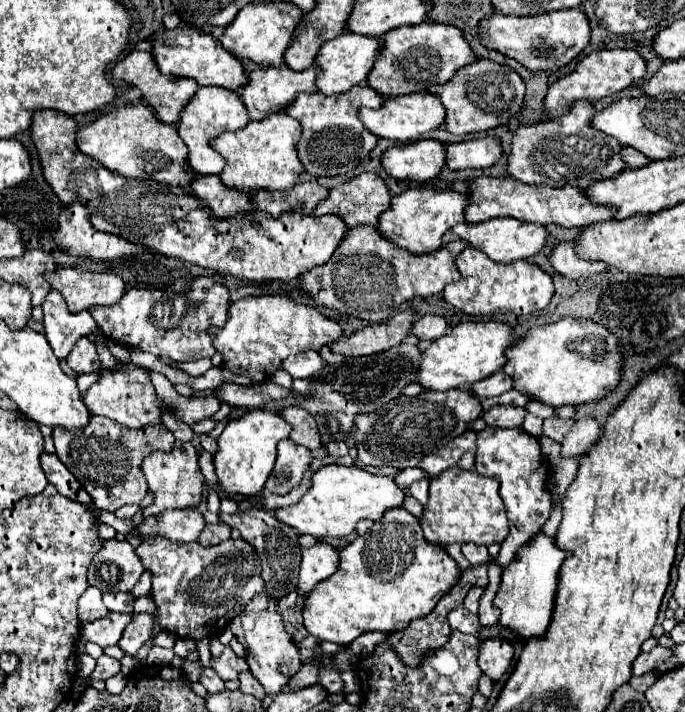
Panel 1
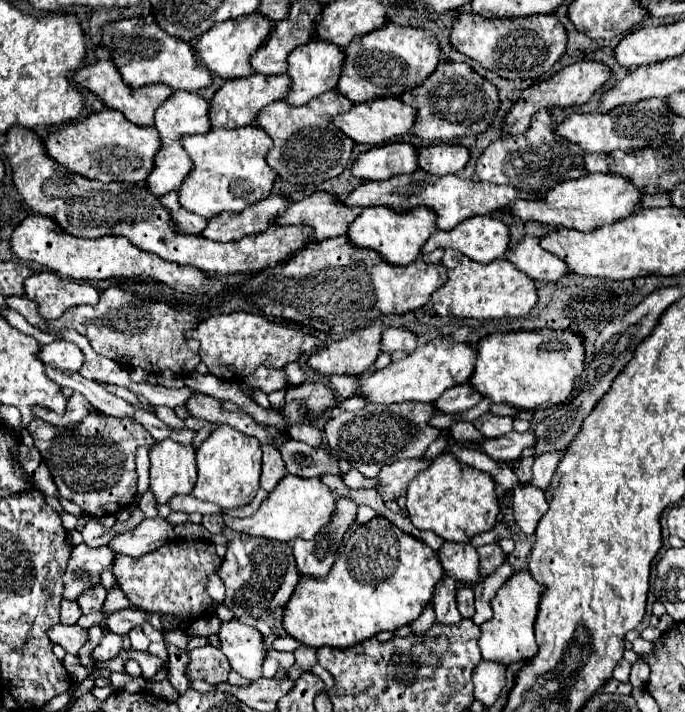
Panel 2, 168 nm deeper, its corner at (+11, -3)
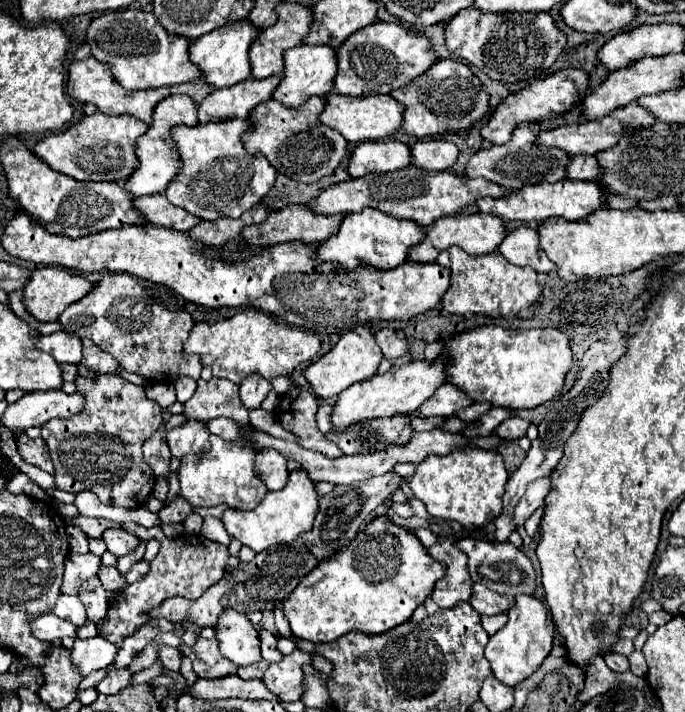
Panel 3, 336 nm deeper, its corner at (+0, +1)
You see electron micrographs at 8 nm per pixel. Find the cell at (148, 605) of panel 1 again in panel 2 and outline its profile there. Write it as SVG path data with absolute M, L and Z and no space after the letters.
M137 626L137 628L133 628L133 632L129 632L129 640L131 640L131 648L133 650L147 650L147 646L149 646L149 640L147 640L147 636L141 632L141 628Z

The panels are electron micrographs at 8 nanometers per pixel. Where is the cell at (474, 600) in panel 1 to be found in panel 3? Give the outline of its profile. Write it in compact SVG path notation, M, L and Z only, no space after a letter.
M474 584L472 588L472 596L468 600L472 604L472 608L478 614L502 614L510 608L510 600L504 594L496 594L488 588L484 588L482 584Z

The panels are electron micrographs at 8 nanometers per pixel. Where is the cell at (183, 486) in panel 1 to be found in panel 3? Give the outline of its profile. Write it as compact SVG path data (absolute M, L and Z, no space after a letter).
M188 420L182 426L168 430L168 446L176 458L182 458L184 454L200 454L210 448L208 436L210 432L204 422Z

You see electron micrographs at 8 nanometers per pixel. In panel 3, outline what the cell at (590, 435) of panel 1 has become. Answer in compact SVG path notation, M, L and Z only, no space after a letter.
M540 478L528 484L526 494L520 498L518 506L514 508L514 518L512 518L514 526L522 526L536 508L544 506L544 498L548 492L550 492L550 478Z

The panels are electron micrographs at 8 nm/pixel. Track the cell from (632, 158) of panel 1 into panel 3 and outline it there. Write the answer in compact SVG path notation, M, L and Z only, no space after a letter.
M572 156L570 164L568 164L568 172L566 178L568 180L596 180L596 176L600 174L598 166L596 166L596 158L594 156Z

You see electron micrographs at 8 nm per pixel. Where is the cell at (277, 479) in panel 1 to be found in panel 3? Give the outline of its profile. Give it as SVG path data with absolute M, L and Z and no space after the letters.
M276 450L258 452L254 464L256 464L256 474L260 474L268 490L280 490L288 482L286 458L280 452Z

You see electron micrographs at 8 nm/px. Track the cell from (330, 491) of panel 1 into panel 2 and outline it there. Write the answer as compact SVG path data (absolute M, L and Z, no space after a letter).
M285 476L277 488L269 494L269 498L259 506L259 510L249 518L233 518L223 516L225 526L229 526L235 532L245 532L251 536L263 536L271 540L295 540L295 538L313 538L329 520L333 520L337 510L337 498L335 494L323 484L321 476L315 478L301 478L301 476Z

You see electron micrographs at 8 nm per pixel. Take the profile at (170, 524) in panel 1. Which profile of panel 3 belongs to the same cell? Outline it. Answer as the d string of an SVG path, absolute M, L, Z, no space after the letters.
M108 528L102 534L102 540L106 542L106 550L114 556L124 556L128 552L132 552L138 546L138 538L130 532L126 532L124 528Z

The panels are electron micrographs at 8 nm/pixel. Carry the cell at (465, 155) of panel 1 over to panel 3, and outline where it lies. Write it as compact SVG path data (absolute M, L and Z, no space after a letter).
M418 140L414 146L410 146L410 152L416 168L434 172L448 170L458 156L458 148L444 140Z

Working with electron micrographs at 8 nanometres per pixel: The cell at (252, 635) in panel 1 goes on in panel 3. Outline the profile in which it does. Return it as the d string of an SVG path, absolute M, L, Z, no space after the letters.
M236 610L222 612L216 620L216 638L220 652L236 666L248 666L260 662L260 638L254 624Z

